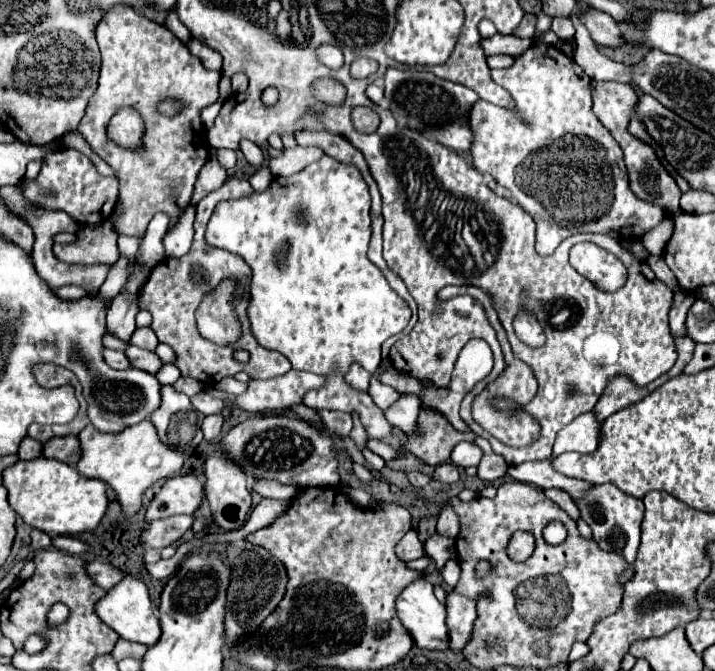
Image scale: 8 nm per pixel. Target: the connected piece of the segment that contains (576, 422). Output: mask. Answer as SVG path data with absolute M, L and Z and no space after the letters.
M593 411L583 413L581 417L573 419L565 429L557 433L553 446L553 453L563 451L579 451L579 453L593 453L599 443L599 421Z

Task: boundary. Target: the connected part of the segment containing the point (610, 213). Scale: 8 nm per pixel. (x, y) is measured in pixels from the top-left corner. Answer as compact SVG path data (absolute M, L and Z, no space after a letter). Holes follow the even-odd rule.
M533 45L523 55L515 57L515 63L509 69L491 69L491 79L509 91L515 105L511 109L501 109L499 105L491 105L481 99L477 101L477 105L473 105L473 109L469 111L469 123L473 129L473 165L479 173L489 173L499 185L507 187L517 199L517 203L535 219L535 249L539 255L551 255L557 245L573 231L611 235L621 233L621 241L635 241L655 229L663 219L667 219L665 209L661 209L661 205L641 201L629 189L623 151L613 139L613 135L599 123L599 119L591 111L591 79L571 57L567 57L553 45ZM587 193L597 197L593 201L575 199Z

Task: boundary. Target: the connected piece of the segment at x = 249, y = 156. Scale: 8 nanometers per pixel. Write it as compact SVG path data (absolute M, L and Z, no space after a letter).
M241 141L239 149L243 151L245 159L253 165L253 167L259 167L263 163L263 149L259 145L253 145L251 141Z

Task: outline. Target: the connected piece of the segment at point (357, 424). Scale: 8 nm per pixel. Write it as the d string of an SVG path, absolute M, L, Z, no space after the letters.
M356 413L352 414L353 428L350 432L349 437L355 442L356 446L360 451L365 448L366 441L368 439L365 428L359 420L359 416Z

